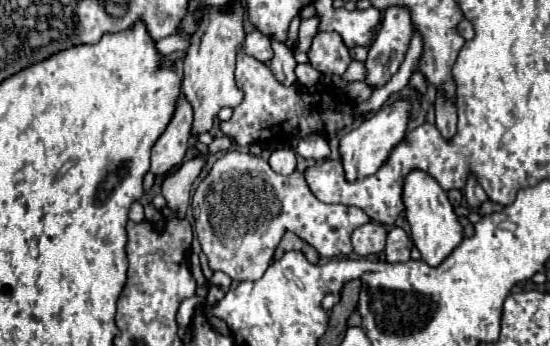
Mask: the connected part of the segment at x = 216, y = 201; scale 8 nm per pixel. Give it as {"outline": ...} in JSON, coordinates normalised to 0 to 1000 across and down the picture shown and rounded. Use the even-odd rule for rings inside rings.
{"outline":[[[416,436],[402,460],[391,465],[380,506],[362,529],[347,592],[351,592],[351,627],[355,627],[355,668],[358,668],[365,720],[369,720],[369,697],[373,697],[373,737],[380,749],[380,772],[387,783],[413,789],[424,812],[431,812],[431,806],[435,812],[449,812],[449,806],[467,812],[478,795],[478,783],[493,766],[496,708],[507,702],[507,691],[515,685],[518,668],[536,673],[555,702],[573,714],[584,743],[598,749],[598,743],[635,737],[642,725],[642,714],[638,714],[642,662],[649,662],[671,639],[671,627],[649,598],[584,587],[562,552],[558,529],[551,529],[551,506],[544,494],[536,494],[525,512],[507,506],[475,454],[464,454],[456,442],[438,442],[438,436]]]}

